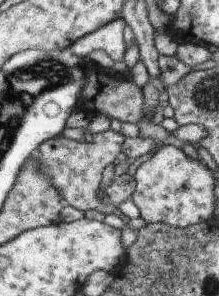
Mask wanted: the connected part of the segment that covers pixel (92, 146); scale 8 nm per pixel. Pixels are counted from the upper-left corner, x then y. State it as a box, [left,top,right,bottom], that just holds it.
[38,129,124,215]

